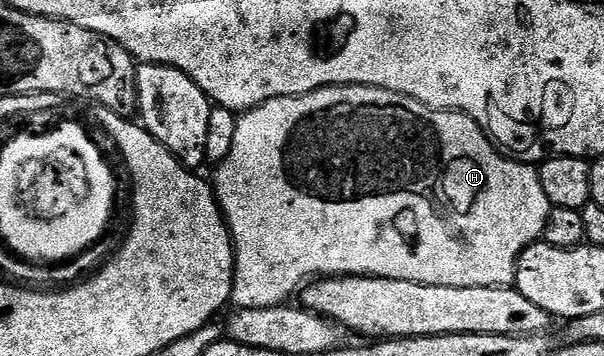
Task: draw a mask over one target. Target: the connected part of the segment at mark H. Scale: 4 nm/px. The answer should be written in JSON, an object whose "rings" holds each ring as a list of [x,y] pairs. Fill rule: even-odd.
{"rings":[[[364,84],[352,86],[334,86],[332,88],[321,88],[317,92],[308,92],[306,96],[284,96],[263,102],[257,108],[240,113],[237,116],[235,126],[235,142],[231,142],[231,154],[227,154],[225,160],[216,165],[217,184],[215,180],[215,195],[221,206],[221,215],[224,216],[229,226],[229,234],[233,237],[233,295],[231,304],[234,309],[238,308],[275,308],[286,303],[289,295],[296,293],[302,287],[303,282],[310,278],[332,278],[334,276],[378,276],[384,280],[406,280],[416,284],[430,284],[431,286],[455,286],[456,288],[503,288],[512,285],[517,278],[517,259],[521,251],[536,244],[545,235],[547,218],[551,207],[547,194],[543,194],[543,182],[540,171],[532,163],[522,162],[516,158],[510,158],[504,151],[498,149],[497,145],[489,139],[486,132],[474,122],[469,116],[461,112],[443,112],[439,108],[429,108],[423,102],[419,102],[410,96],[395,94],[391,90],[382,88],[366,88]]]}

